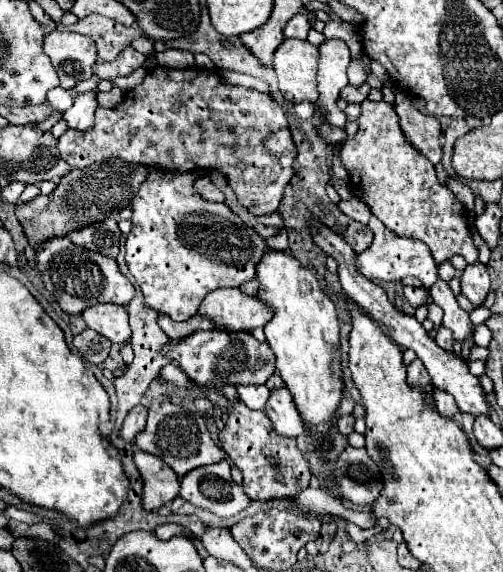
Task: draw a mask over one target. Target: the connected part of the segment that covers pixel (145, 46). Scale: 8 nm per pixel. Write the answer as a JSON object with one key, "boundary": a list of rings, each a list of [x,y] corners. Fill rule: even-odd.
{"boundary":[[[139,37],[139,39],[133,39],[131,41],[131,47],[135,49],[135,51],[139,51],[139,53],[145,53],[145,55],[149,55],[149,53],[153,53],[153,41],[149,39],[149,37]]]}

